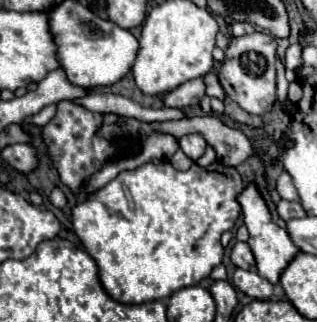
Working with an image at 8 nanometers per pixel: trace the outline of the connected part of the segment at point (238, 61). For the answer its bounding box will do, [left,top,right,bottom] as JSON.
[218,31,276,115]

